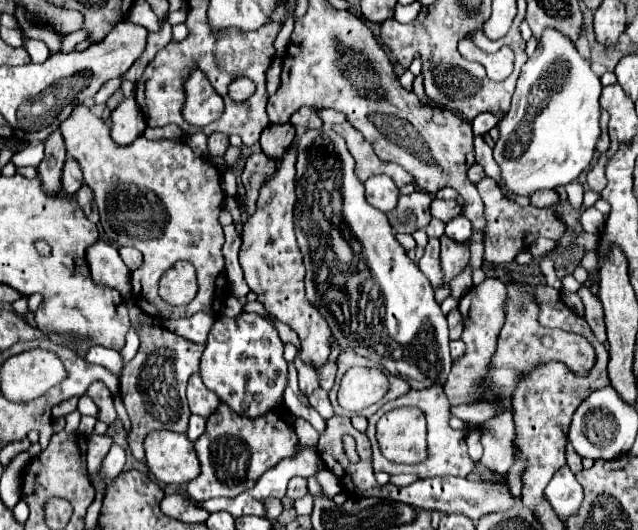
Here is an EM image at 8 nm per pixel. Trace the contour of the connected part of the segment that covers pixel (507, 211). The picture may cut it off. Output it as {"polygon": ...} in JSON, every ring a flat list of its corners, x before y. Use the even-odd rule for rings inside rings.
{"polygon":[[482,178,478,184,478,194,486,206,486,236,484,236,484,260,494,264,508,264,514,262,518,252,522,248,528,248,536,238,552,238,558,240,566,232,564,220,558,216,554,208,536,208,536,206,518,206,516,202,510,202,502,196,500,188,492,178]]}

